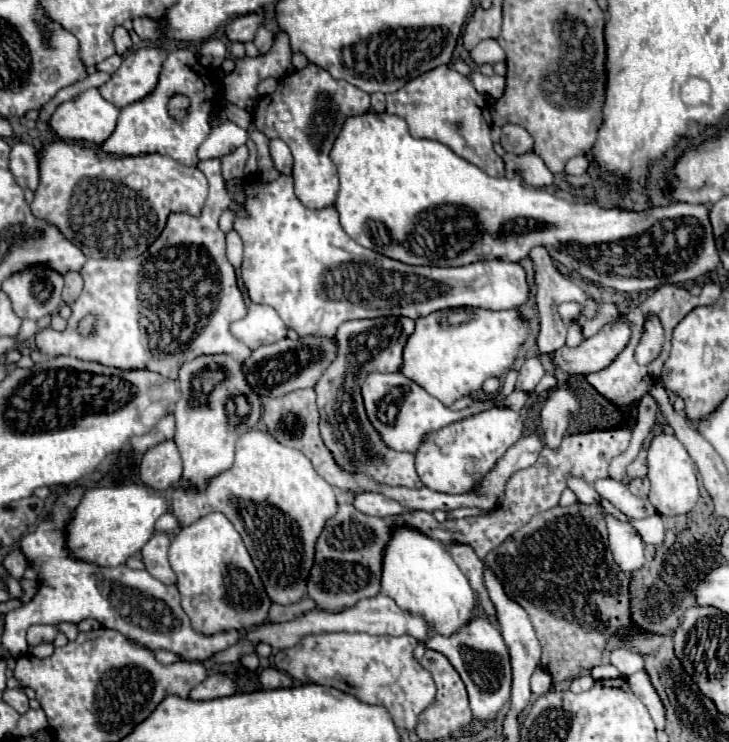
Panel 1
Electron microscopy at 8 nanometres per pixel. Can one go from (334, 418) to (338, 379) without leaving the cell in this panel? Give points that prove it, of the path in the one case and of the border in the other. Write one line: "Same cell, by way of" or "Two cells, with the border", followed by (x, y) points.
Same cell, by way of (330, 400)

